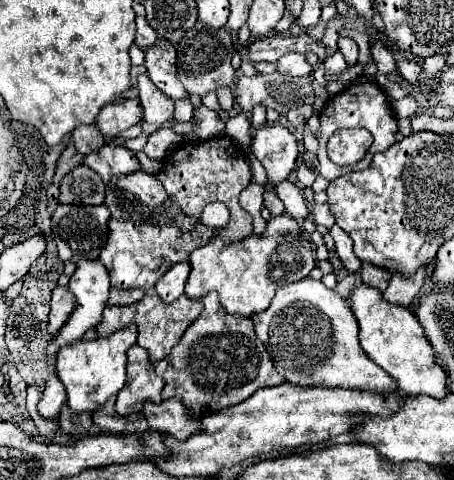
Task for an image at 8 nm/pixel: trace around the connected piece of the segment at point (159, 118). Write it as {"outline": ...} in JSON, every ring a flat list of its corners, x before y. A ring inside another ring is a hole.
{"outline":[[142,74,138,78,138,92,140,92,140,104,144,106,146,122,164,126,170,118,173,118,174,101,168,100,154,84,150,84,146,74]]}

